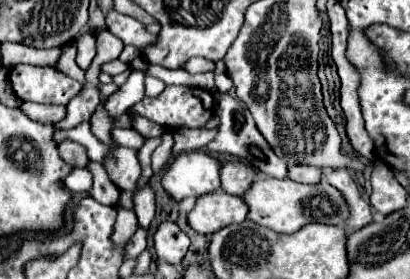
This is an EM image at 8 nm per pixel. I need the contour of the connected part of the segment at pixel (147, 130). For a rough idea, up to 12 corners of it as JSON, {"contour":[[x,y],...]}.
{"contour":[[130,111],[132,127],[144,137],[158,137],[164,133],[160,125],[136,117]]}

